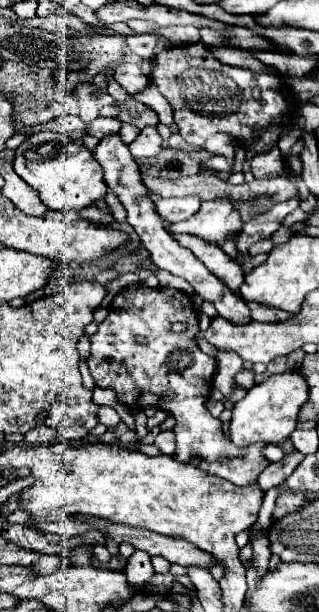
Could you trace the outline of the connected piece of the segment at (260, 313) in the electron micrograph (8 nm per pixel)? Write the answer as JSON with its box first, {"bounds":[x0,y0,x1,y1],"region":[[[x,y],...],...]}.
{"bounds":[247,302,291,322],"region":[[[247,302],[247,306],[251,306],[251,310],[253,310],[253,320],[261,320],[261,322],[281,322],[281,320],[291,318],[289,312],[265,308],[265,306],[255,304],[255,302]]]}

